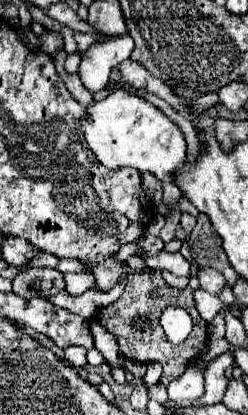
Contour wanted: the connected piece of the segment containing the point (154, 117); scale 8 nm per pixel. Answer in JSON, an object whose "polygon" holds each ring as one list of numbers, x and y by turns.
{"polygon":[[122,88,110,92,104,100,86,106,86,116,82,118,80,128,88,148,108,170,148,170,158,180,166,180,176,166,186,162,186,142,180,128,156,106]]}

